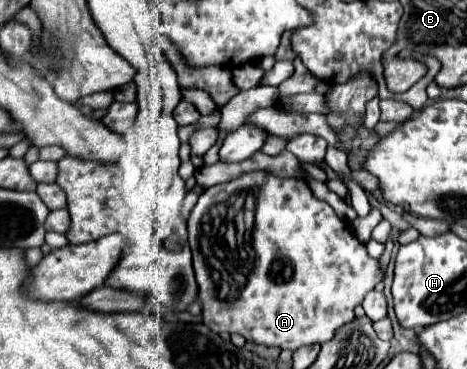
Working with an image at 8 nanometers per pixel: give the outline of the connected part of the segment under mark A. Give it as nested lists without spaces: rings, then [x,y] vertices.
[[[252,170],[246,174],[240,174],[238,178],[216,184],[206,188],[196,206],[190,210],[188,216],[188,234],[190,234],[190,248],[192,248],[192,260],[194,260],[194,272],[196,282],[200,286],[200,304],[204,306],[204,324],[214,332],[228,332],[228,334],[242,334],[246,340],[252,340],[256,344],[264,346],[278,346],[286,350],[296,350],[308,344],[324,344],[330,342],[336,334],[336,330],[348,322],[354,320],[354,308],[364,300],[364,294],[372,292],[378,282],[384,280],[384,270],[380,268],[380,260],[372,258],[366,252],[366,246],[356,240],[350,226],[336,216],[336,212],[322,200],[318,200],[304,178],[280,178],[274,172],[268,170]]]

